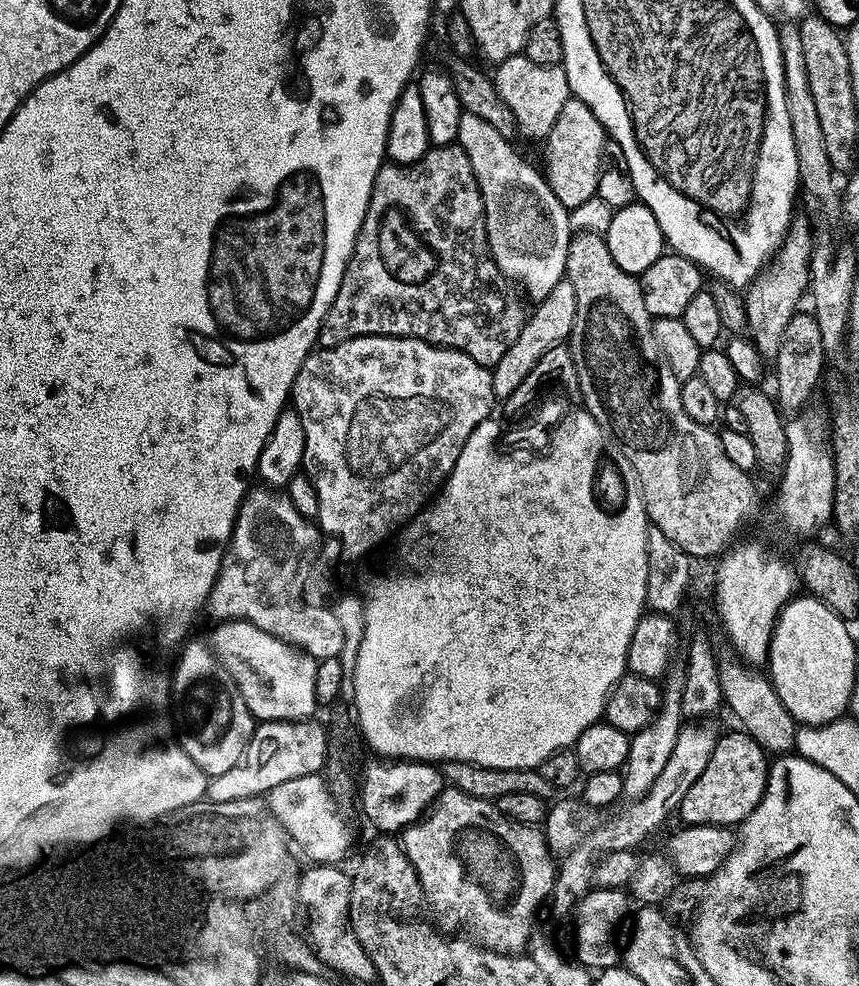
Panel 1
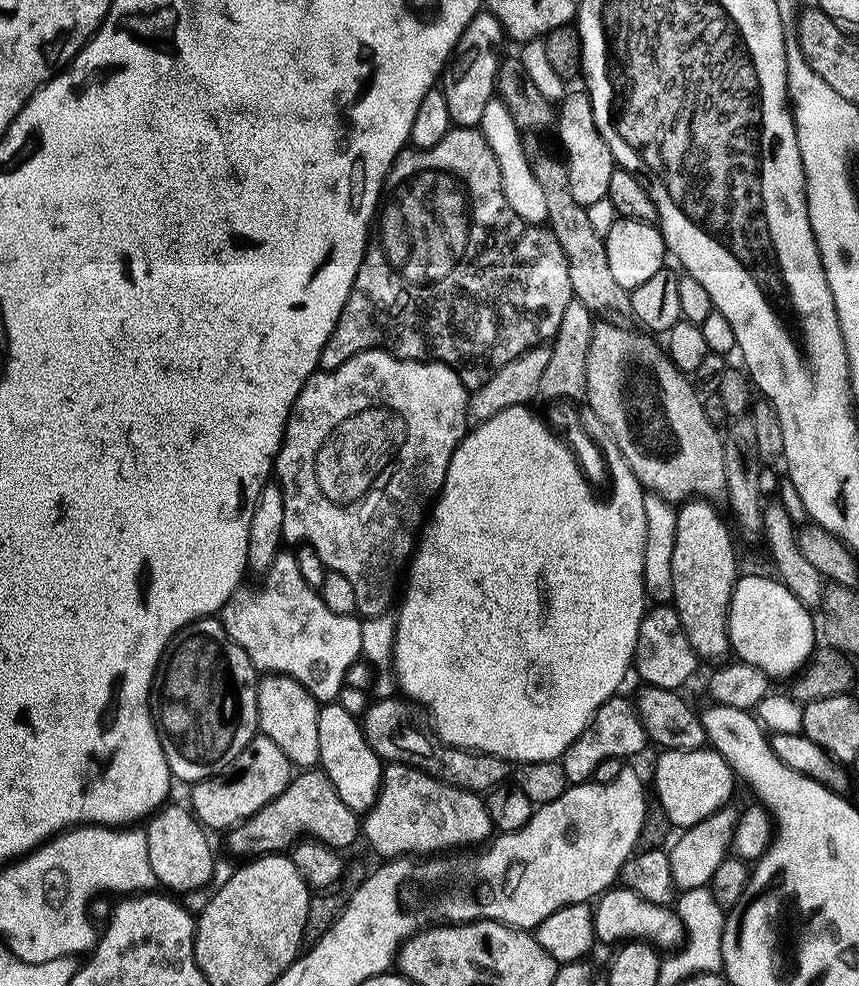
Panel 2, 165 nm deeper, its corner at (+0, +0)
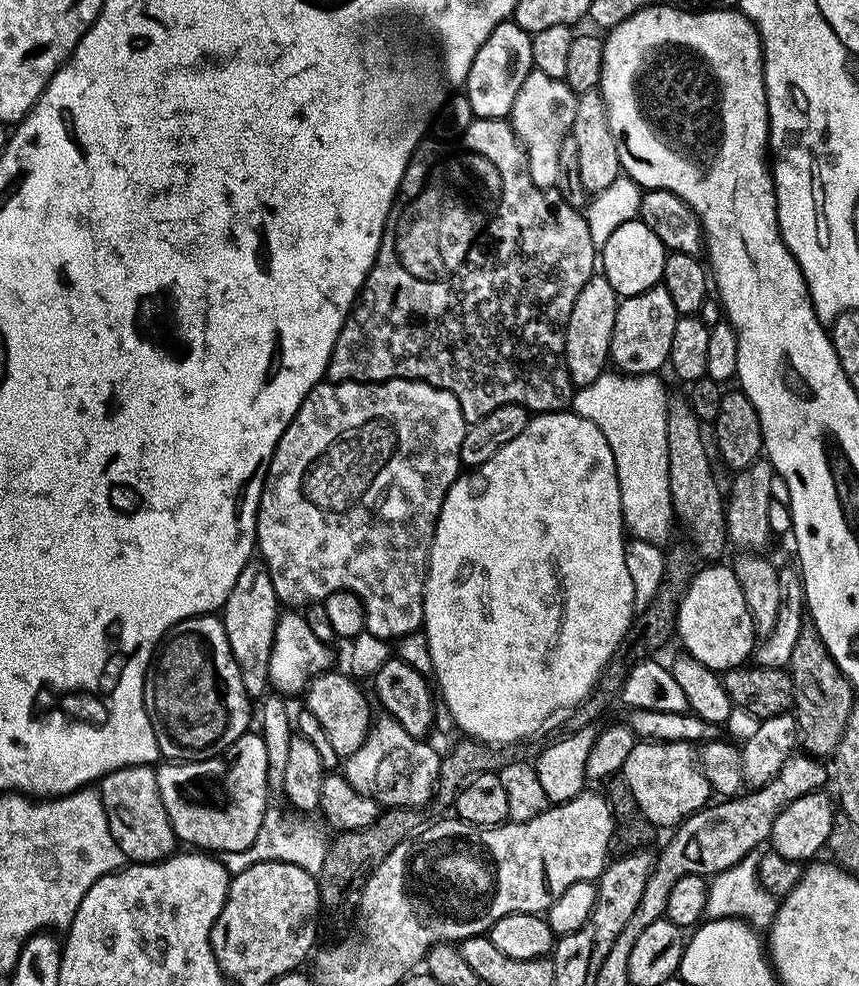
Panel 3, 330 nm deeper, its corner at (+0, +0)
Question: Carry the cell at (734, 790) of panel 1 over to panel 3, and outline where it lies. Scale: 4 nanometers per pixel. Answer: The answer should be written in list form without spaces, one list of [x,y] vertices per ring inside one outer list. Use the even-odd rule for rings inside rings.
[[[637,743],[622,775],[626,782],[630,782],[634,798],[638,798],[640,815],[657,829],[675,829],[694,813],[709,807],[714,796],[710,782],[700,767],[697,749],[690,744]]]

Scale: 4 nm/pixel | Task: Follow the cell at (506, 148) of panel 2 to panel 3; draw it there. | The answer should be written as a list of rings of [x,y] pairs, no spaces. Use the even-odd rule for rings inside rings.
[[[533,70],[530,78],[526,78],[526,86],[522,86],[522,94],[518,94],[518,100],[514,102],[510,123],[516,137],[524,143],[524,150],[528,153],[530,178],[534,178],[539,188],[555,189],[562,142],[569,136],[574,118],[578,118],[579,101],[580,97],[568,83]]]

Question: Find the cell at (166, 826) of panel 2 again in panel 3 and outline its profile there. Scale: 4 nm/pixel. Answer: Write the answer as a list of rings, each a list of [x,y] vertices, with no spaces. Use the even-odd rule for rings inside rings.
[[[123,768],[107,776],[98,791],[104,798],[110,830],[122,850],[125,861],[132,864],[158,864],[177,851],[176,831],[166,814],[156,777],[157,769]]]

